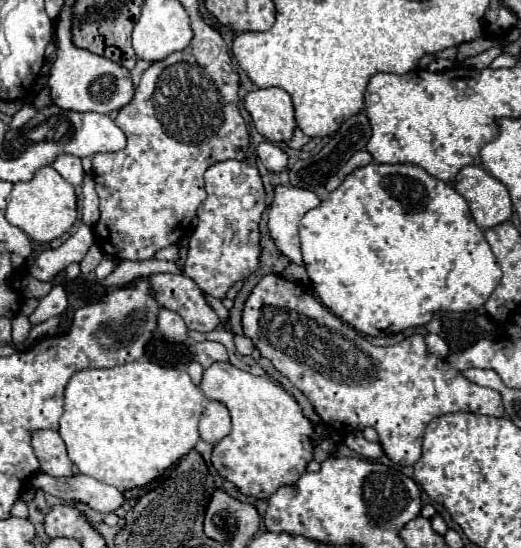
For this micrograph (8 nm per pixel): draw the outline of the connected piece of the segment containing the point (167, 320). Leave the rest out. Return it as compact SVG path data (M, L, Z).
M161 308L159 312L159 334L167 342L185 342L187 340L187 326L181 322L179 314L173 314L171 310Z

